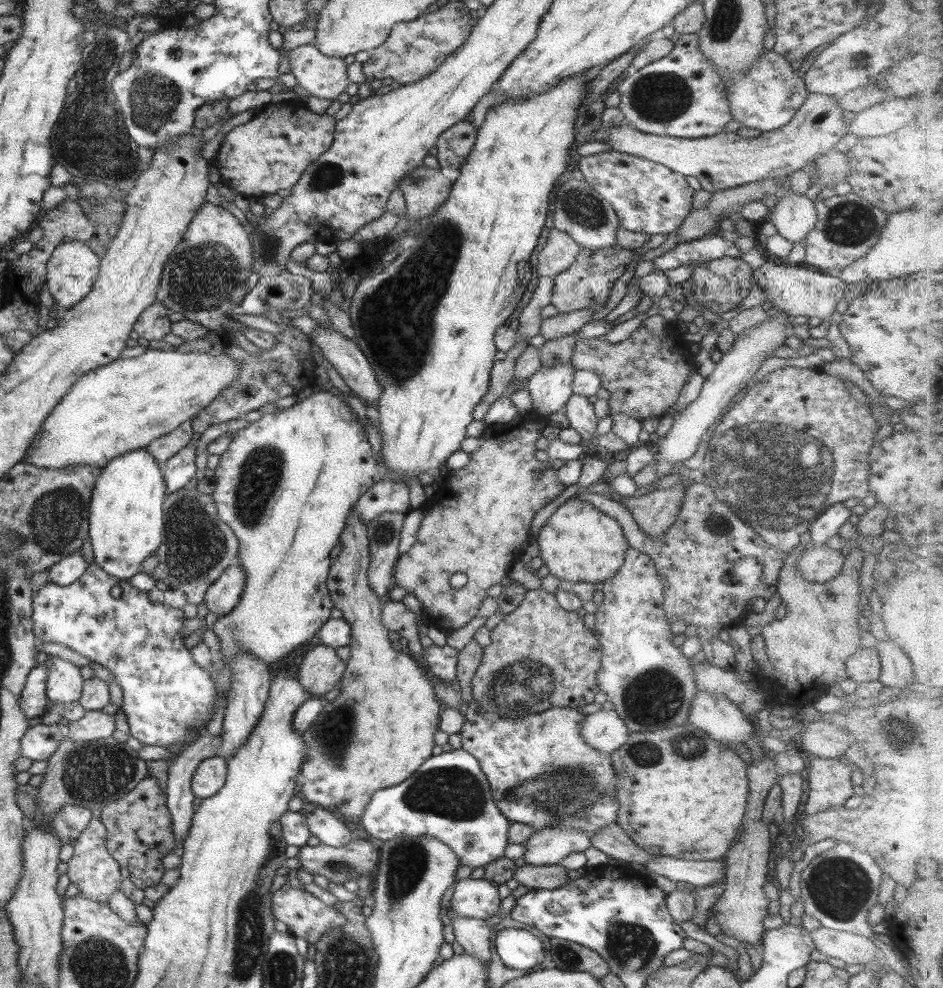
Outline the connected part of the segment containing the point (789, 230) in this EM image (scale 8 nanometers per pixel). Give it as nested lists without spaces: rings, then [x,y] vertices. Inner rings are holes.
[[[788,180],[777,196],[777,204],[770,210],[768,220],[782,238],[804,244],[804,239],[818,222],[816,206],[806,195],[795,194]]]

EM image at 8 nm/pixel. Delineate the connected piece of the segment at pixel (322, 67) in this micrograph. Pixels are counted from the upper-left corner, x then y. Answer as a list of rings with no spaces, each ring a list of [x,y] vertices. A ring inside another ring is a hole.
[[[304,45],[294,48],[289,53],[291,73],[296,77],[297,84],[304,88],[308,94],[324,98],[324,100],[336,101],[336,98],[352,86],[346,73],[347,64],[342,58],[329,57],[321,53],[314,45]]]

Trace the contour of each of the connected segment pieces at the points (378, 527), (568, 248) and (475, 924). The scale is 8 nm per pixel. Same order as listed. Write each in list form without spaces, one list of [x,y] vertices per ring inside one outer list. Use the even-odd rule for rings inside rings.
[[[385,512],[367,522],[371,563],[370,586],[378,596],[388,594],[394,586],[393,574],[400,554],[398,542],[405,513]]]
[[[553,228],[546,246],[538,256],[538,274],[540,277],[555,278],[576,261],[582,250],[570,235]]]
[[[448,909],[447,915],[452,923],[455,941],[462,946],[465,954],[490,964],[490,936],[496,930],[488,923],[488,919],[460,916],[452,909]]]

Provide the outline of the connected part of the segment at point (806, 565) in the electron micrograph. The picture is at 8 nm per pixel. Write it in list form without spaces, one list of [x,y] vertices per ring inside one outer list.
[[[826,544],[808,546],[798,563],[801,575],[806,580],[828,582],[843,569],[847,557]]]

